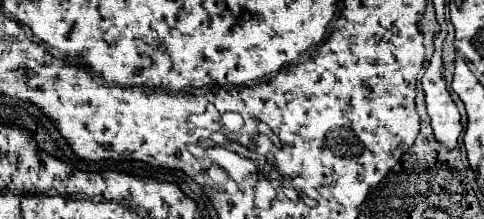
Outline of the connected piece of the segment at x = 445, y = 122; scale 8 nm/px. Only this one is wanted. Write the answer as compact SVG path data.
M437 44L435 54L429 60L429 66L423 74L423 90L425 90L425 104L427 114L431 118L435 138L445 144L447 148L455 148L459 134L461 134L461 114L457 104L451 100L447 90L447 82L443 78L443 60L441 60L441 46Z

